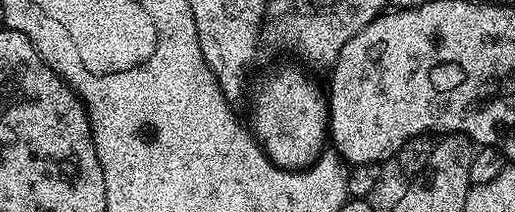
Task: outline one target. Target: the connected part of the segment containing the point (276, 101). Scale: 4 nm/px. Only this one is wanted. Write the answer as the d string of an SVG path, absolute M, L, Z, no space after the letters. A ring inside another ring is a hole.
M297 71L271 74L251 98L249 126L273 164L286 170L306 170L325 149L327 102L309 79L299 78Z

